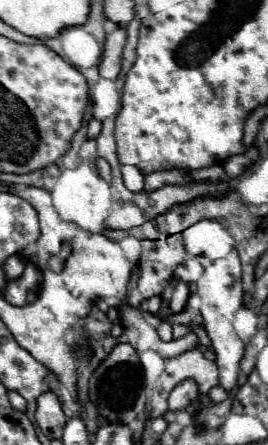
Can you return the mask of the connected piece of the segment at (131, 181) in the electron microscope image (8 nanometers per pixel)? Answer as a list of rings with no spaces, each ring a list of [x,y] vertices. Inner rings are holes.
[[[123,166],[123,180],[131,192],[141,192],[145,186],[145,174],[137,166]]]

